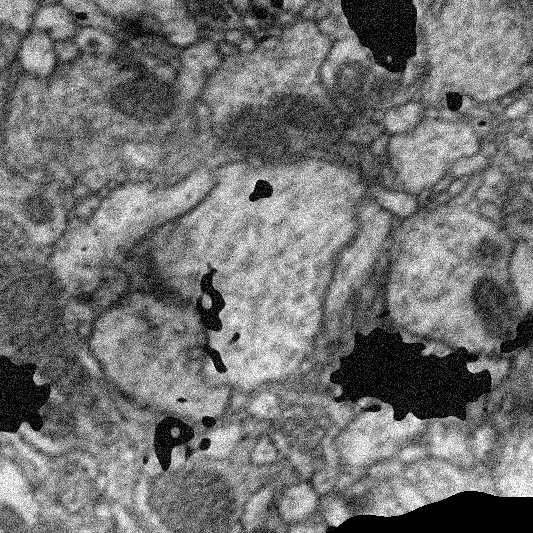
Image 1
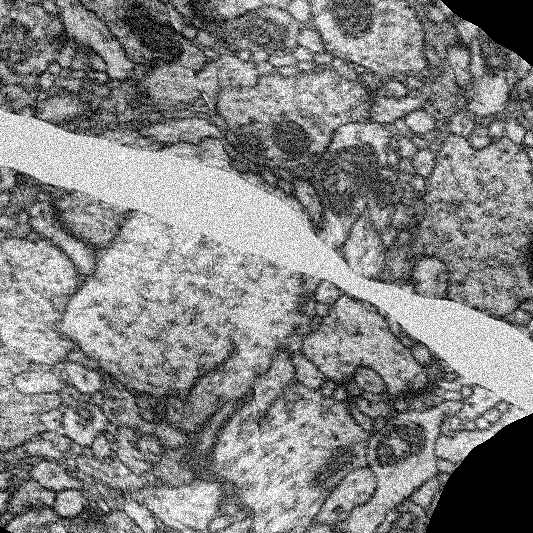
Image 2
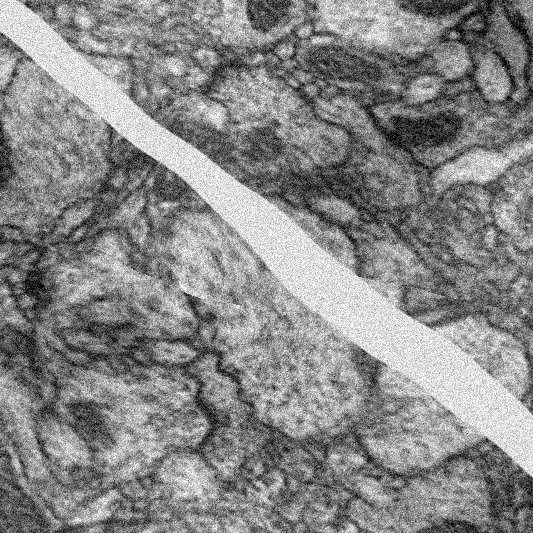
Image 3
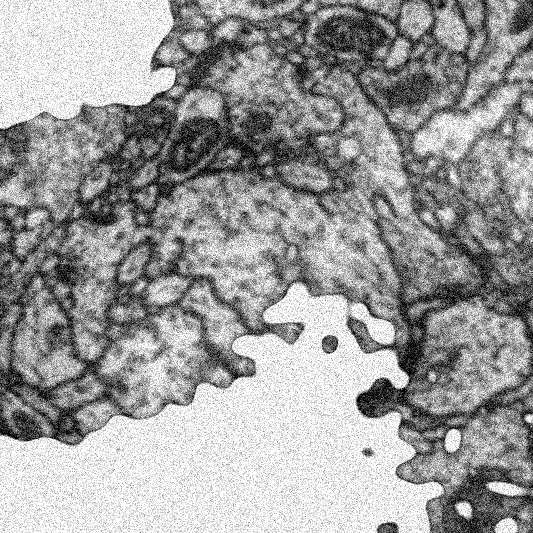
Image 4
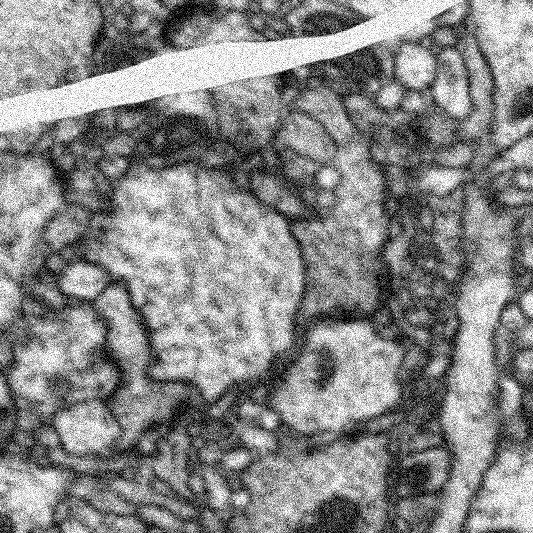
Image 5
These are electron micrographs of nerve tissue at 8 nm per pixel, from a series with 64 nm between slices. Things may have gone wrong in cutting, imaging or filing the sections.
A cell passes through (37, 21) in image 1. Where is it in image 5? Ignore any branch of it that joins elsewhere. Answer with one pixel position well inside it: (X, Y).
(416, 67)

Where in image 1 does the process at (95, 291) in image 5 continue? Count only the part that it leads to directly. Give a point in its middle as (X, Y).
(401, 203)

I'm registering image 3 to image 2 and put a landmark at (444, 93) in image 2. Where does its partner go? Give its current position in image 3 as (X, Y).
(157, 27)

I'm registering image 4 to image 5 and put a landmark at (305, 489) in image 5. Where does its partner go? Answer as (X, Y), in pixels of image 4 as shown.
(452, 466)

